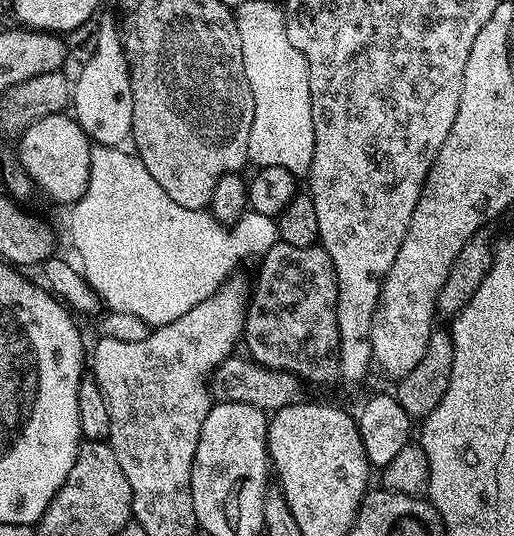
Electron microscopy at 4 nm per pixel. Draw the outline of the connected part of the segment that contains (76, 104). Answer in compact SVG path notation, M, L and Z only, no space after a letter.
M108 17L99 18L98 47L90 60L79 66L80 74L72 85L71 108L88 140L97 145L123 146L132 136L134 99L130 87L130 70L124 54L121 30Z

